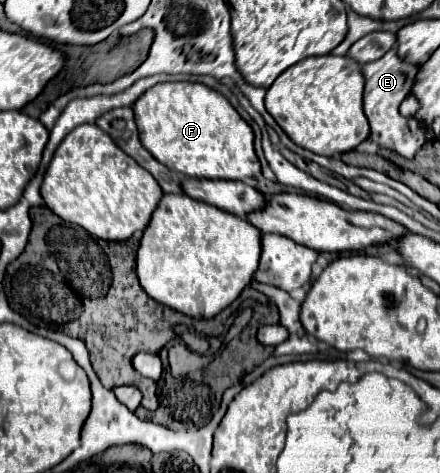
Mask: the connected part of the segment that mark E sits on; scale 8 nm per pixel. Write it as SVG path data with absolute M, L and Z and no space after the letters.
M396 46L388 50L380 60L368 62L364 68L364 78L366 78L366 88L364 88L364 114L370 120L370 138L376 140L380 146L396 150L398 154L412 158L416 150L424 144L424 124L420 124L416 118L404 118L398 112L398 106L402 100L410 94L412 84L418 74L418 66L404 62L396 54Z

